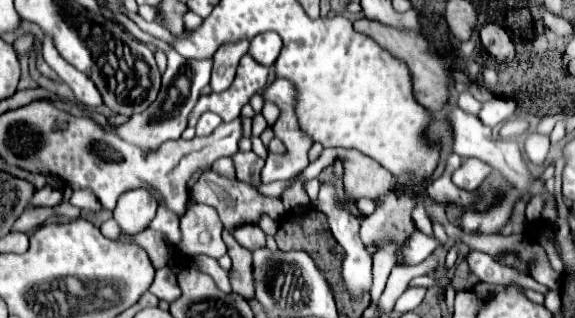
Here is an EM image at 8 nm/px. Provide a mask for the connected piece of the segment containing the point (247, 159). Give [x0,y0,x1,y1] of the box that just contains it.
[232,153,264,183]

